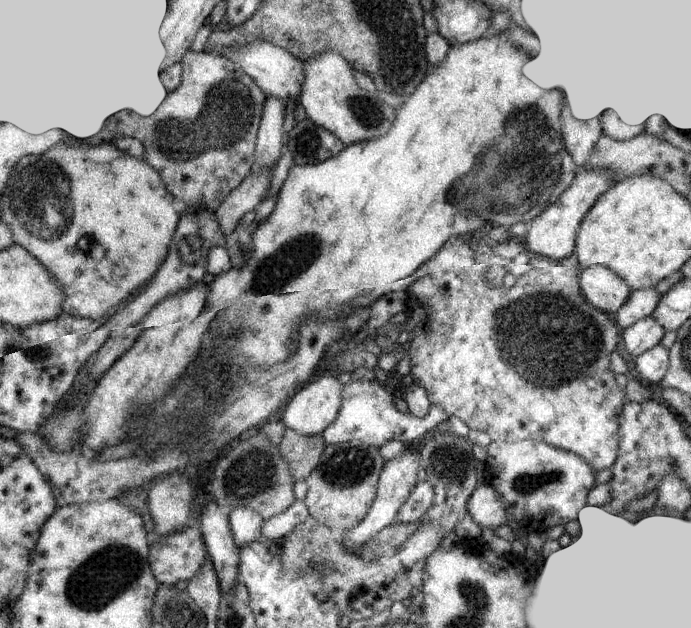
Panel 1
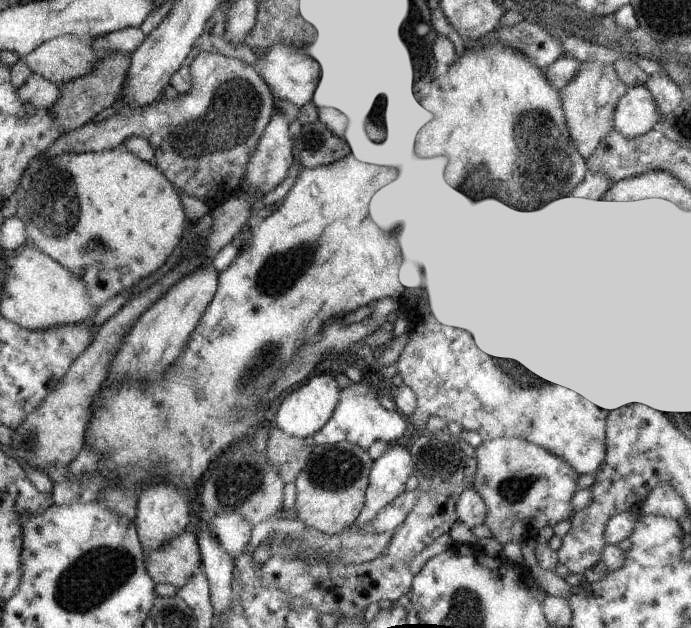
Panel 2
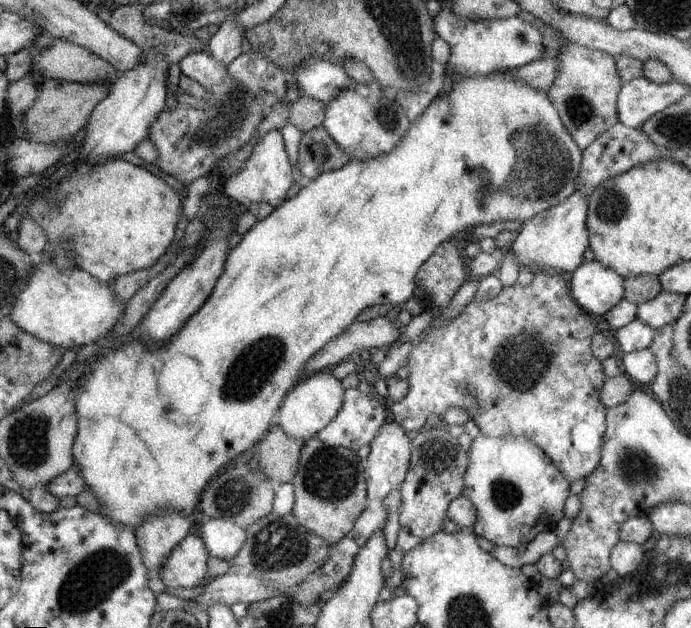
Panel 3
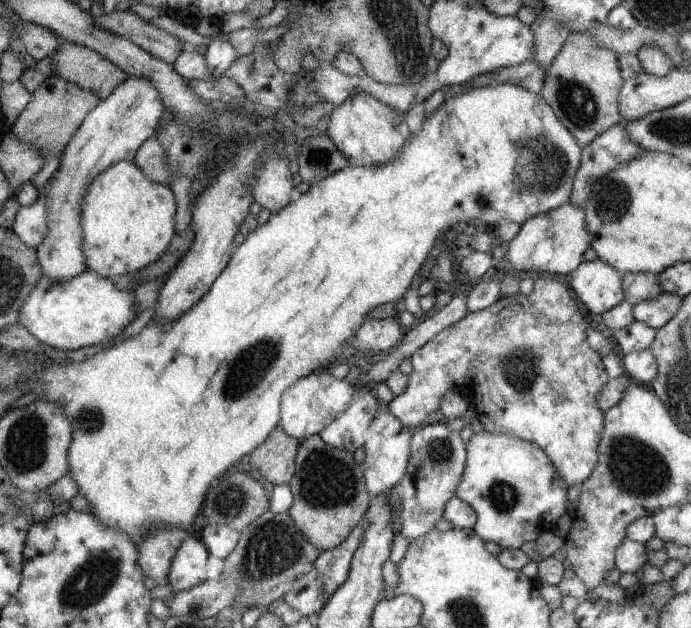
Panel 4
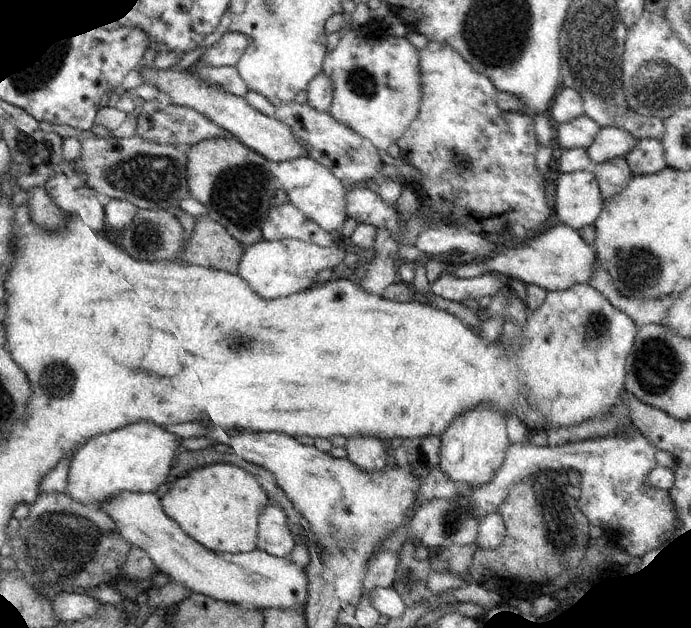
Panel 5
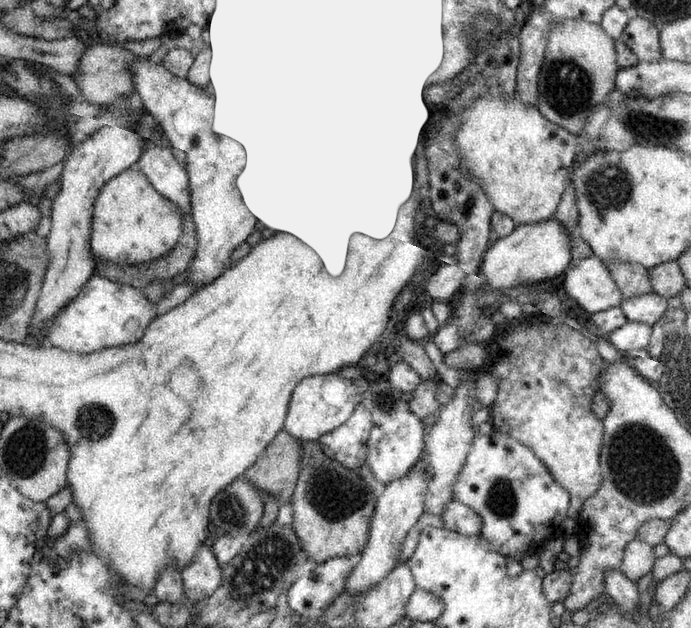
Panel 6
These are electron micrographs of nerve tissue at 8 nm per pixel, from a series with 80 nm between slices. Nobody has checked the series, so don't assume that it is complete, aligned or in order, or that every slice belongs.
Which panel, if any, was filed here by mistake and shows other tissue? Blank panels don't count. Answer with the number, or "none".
none

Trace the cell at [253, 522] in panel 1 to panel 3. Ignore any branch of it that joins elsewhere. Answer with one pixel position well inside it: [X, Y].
[224, 539]

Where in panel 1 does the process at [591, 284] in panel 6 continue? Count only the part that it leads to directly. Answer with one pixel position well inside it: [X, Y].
[601, 286]

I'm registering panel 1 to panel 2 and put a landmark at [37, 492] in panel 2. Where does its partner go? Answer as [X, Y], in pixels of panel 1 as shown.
[46, 491]

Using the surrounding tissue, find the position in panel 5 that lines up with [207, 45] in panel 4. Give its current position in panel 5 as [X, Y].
[392, 622]

